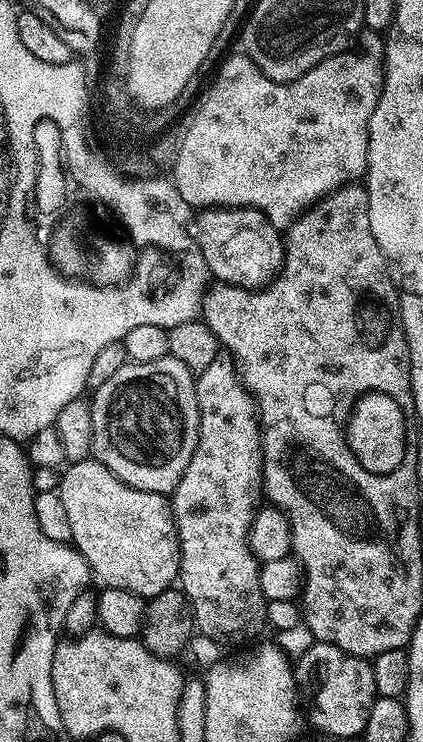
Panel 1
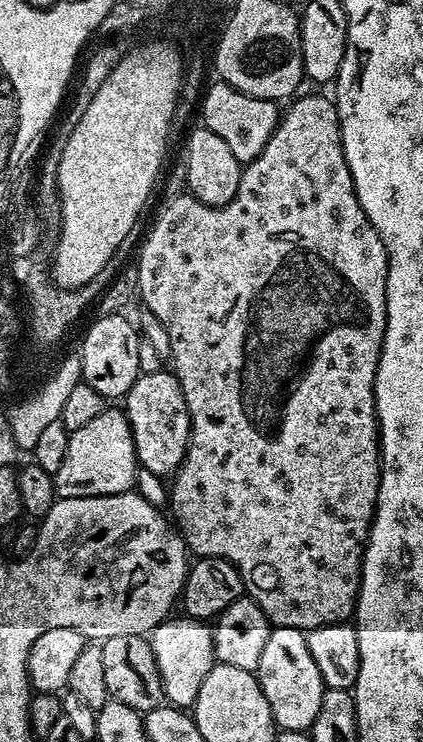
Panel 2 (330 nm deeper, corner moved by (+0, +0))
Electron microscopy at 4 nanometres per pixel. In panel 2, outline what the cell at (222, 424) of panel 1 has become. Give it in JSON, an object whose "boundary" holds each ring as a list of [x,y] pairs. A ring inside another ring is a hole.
{"boundary":[[[168,370],[141,374],[123,397],[122,411],[130,424],[139,467],[165,478],[176,473],[184,460],[192,429],[178,378]]]}

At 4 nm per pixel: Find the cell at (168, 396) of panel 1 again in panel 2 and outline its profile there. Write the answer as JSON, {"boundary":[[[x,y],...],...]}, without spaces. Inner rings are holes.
{"boundary":[[[105,406],[102,414],[68,438],[66,458],[54,473],[59,499],[109,496],[133,491],[136,483],[136,447],[127,416],[116,406]]]}

